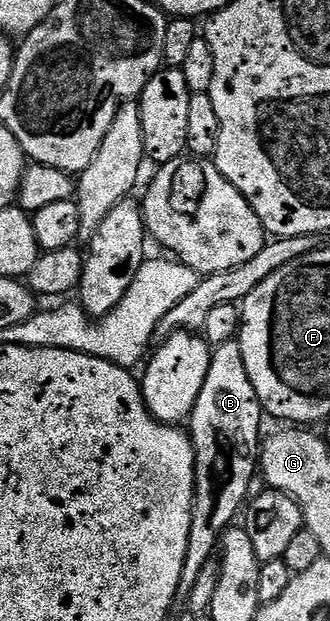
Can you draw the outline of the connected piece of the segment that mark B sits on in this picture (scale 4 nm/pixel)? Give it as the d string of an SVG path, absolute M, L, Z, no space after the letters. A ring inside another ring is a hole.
M239 341L215 347L210 372L206 372L206 384L202 384L202 392L198 392L190 419L190 437L196 457L196 495L177 595L186 596L190 588L194 588L202 568L213 561L215 554L212 553L215 550L217 553L224 533L235 523L232 522L235 518L237 521L249 501L250 480L258 475L258 455L262 445L260 418L262 407L254 392L254 384L250 384Z

